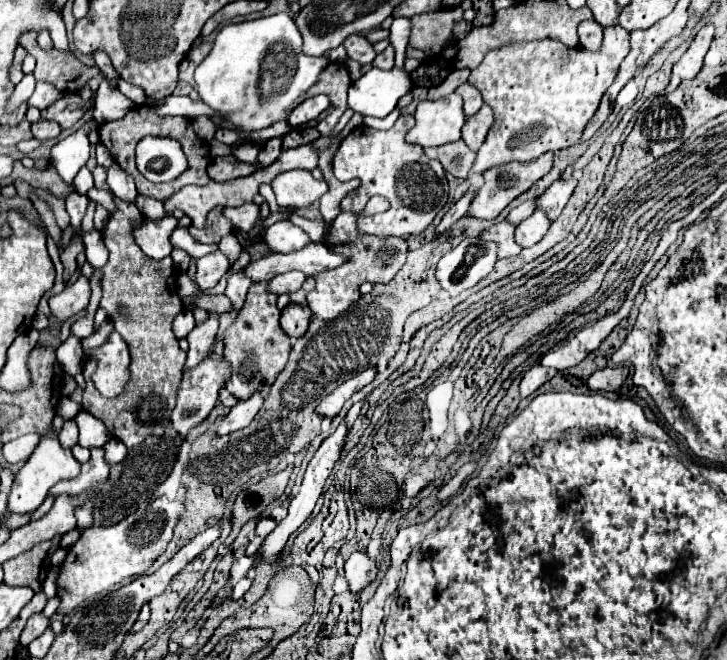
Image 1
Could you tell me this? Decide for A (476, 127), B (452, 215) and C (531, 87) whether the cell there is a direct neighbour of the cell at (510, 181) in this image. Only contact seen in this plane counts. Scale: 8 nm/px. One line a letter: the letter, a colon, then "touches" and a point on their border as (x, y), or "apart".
A: apart
B: touches (470, 203)
C: touches (518, 161)

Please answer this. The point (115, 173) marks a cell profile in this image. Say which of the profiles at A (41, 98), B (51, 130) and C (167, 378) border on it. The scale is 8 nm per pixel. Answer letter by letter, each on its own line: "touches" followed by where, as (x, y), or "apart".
A: apart
B: apart
C: touches (125, 200)

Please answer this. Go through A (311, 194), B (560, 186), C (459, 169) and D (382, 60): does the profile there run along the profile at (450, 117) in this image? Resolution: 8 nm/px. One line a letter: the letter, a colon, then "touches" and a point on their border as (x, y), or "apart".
A: apart
B: apart
C: touches (443, 144)
D: apart

